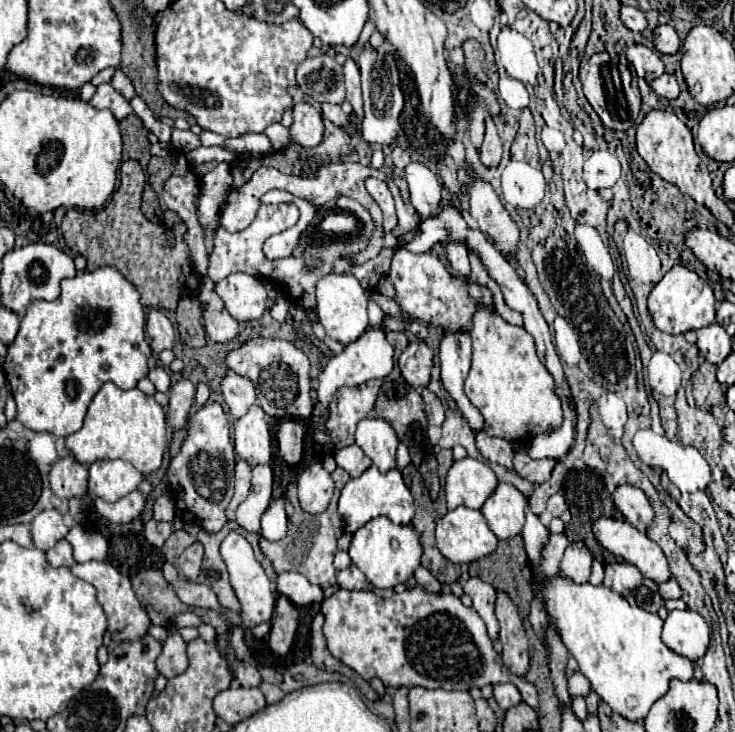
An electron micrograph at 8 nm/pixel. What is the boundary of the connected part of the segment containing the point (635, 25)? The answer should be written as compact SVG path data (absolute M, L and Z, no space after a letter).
M623 6L621 8L621 22L635 34L641 34L647 28L647 18L639 8L633 6Z

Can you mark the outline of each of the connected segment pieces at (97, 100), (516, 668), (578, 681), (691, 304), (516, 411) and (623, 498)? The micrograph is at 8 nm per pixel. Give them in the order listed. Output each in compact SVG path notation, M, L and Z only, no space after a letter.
M101 84L89 102L97 108L109 108L117 120L123 120L133 112L129 102L111 84Z
M503 592L497 594L495 614L501 626L499 640L503 644L503 664L517 676L525 676L529 668L529 650L523 620L517 612L517 606Z
M575 672L575 674L569 676L569 692L571 692L571 696L585 696L589 690L591 690L589 680L581 672Z
M673 266L649 294L649 312L655 326L667 334L685 334L715 322L715 298L711 286L685 266Z
M477 304L473 314L473 362L465 394L485 418L485 432L509 442L529 442L533 434L561 424L561 400L553 394L553 378L539 362L533 336L523 326L505 322L493 306Z
M617 486L611 496L617 510L625 516L625 520L645 532L645 528L653 520L653 510L649 506L647 496L633 486Z

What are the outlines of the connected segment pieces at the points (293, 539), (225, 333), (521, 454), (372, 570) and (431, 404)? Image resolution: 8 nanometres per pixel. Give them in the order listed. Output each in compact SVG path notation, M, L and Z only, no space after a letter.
M337 468L335 470L335 494L333 494L333 500L329 504L329 510L325 510L325 514L307 514L301 510L299 506L299 500L297 500L297 488L295 484L289 484L287 488L287 498L289 502L295 506L295 512L293 516L289 518L289 530L287 530L287 536L281 538L279 542L267 542L261 538L261 550L265 552L265 556L271 560L273 568L277 572L299 572L303 574L311 584L317 584L321 586L323 590L325 588L331 588L335 586L335 566L333 566L333 556L337 552L337 540L339 540L339 534L343 534L343 522L341 522L341 516L337 512L337 500L339 500L339 494L343 490L343 486L351 480L349 474L345 474L345 470Z
M203 276L203 286L199 292L199 300L207 304L207 310L203 312L203 326L213 342L229 342L239 334L239 322L225 310L225 304L213 290L213 282Z
M521 448L521 450L515 454L513 464L515 464L515 472L517 472L521 478L525 478L525 480L529 480L531 484L539 486L539 484L543 484L543 482L547 482L547 480L551 478L551 470L553 470L553 466L555 466L555 460L533 460L533 458L529 458L529 456L525 454L525 450Z
M377 516L353 534L349 556L373 586L391 588L395 584L405 584L407 578L413 576L421 560L421 544L413 526L393 524L387 516Z
M425 388L421 392L421 396L423 396L423 402L425 402L425 410L427 410L427 416L429 416L429 424L441 426L443 420L445 420L445 408L443 408L441 400L429 388Z

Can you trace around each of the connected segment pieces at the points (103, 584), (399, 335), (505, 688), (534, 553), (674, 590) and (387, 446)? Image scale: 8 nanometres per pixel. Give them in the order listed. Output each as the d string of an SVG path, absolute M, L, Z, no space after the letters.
M83 562L83 564L73 564L71 572L93 584L95 590L97 590L97 602L101 604L101 608L105 610L105 616L109 620L109 632L113 636L113 640L117 642L125 642L125 640L133 640L133 638L139 638L143 634L147 634L147 628L149 628L149 616L145 614L143 606L139 604L133 588L131 588L131 582L127 576L123 576L115 566L111 566L109 562Z
M387 332L387 340L393 346L395 360L397 360L399 354L401 354L401 350L405 350L405 346L407 346L407 336L403 332Z
M511 682L497 684L497 686L493 688L493 696L495 696L499 708L503 708L503 710L509 710L509 708L513 708L513 706L517 706L517 704L521 702L521 692L519 692L519 688L517 688L515 684L511 684Z
M527 512L527 522L523 526L521 536L523 536L523 542L525 542L529 562L533 566L537 566L539 564L539 550L547 542L547 536L549 536L547 526L543 526L533 512Z
M671 578L669 582L659 584L659 594L661 594L663 600L677 600L677 598L681 598L681 588L679 588L677 582Z
M373 414L363 418L357 424L355 444L361 446L361 450L373 460L373 464L381 472L395 468L395 450L399 440L393 426L387 420L375 418Z

